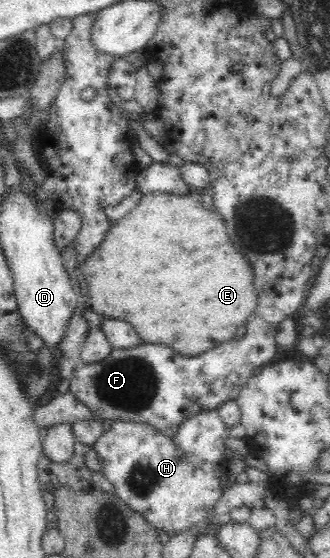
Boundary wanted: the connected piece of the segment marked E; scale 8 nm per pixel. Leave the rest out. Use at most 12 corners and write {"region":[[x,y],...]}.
{"region":[[144,193],[86,299],[195,357],[258,306],[215,209]]}

